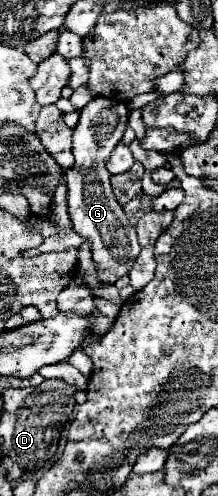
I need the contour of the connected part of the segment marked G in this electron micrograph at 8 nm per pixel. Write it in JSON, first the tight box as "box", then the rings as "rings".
{"box":[65,97,141,285],"rings":[[[105,97],[91,99],[81,109],[79,123],[73,131],[75,167],[71,167],[65,173],[67,187],[69,187],[69,193],[67,193],[69,217],[71,217],[73,229],[91,245],[95,271],[101,285],[113,285],[123,275],[129,275],[129,269],[133,267],[141,251],[137,243],[135,225],[131,223],[123,207],[115,199],[111,183],[109,183],[109,171],[105,169],[105,161],[109,153],[121,141],[123,131],[127,127],[127,113],[129,109],[121,101],[113,101]]]}

